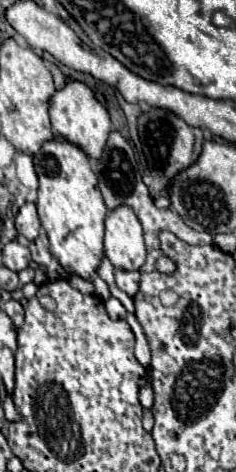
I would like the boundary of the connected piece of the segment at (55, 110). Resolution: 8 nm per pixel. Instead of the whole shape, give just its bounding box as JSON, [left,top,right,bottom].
[50,82,112,160]

